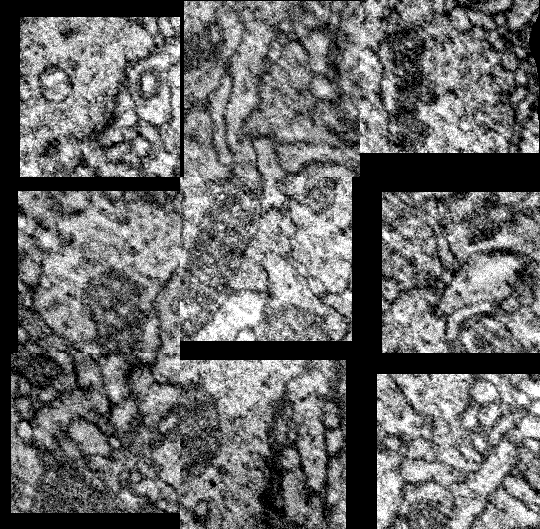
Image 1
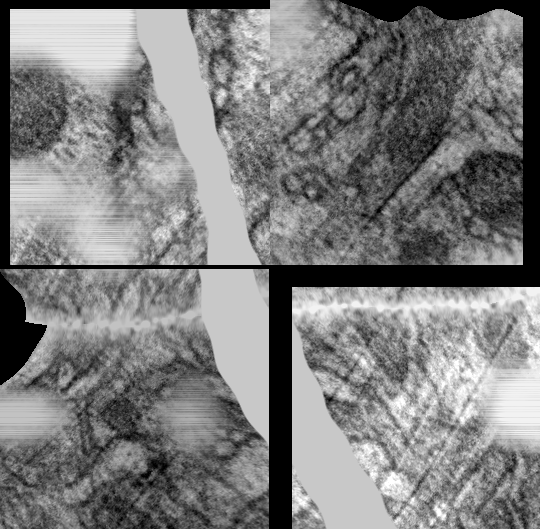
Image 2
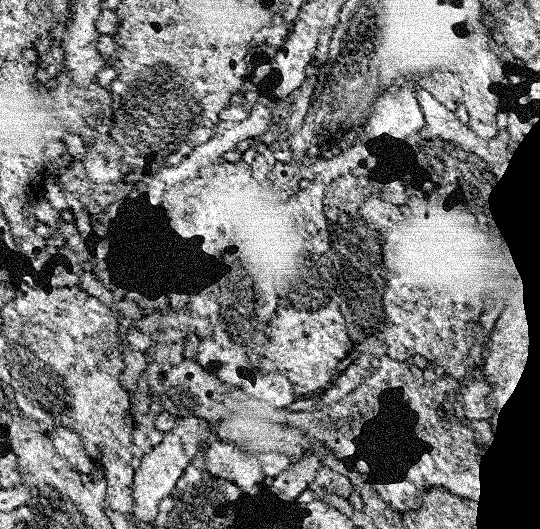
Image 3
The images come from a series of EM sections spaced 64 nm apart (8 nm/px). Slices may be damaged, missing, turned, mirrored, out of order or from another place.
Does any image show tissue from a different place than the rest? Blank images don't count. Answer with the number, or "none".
none

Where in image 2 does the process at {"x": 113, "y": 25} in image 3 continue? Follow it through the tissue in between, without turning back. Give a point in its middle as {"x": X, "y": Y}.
{"x": 214, "y": 41}

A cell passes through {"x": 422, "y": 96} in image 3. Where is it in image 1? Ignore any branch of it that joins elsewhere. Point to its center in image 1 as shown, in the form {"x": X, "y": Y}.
{"x": 300, "y": 335}

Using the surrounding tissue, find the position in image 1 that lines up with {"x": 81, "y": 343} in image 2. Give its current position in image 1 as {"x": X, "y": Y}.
{"x": 419, "y": 506}

